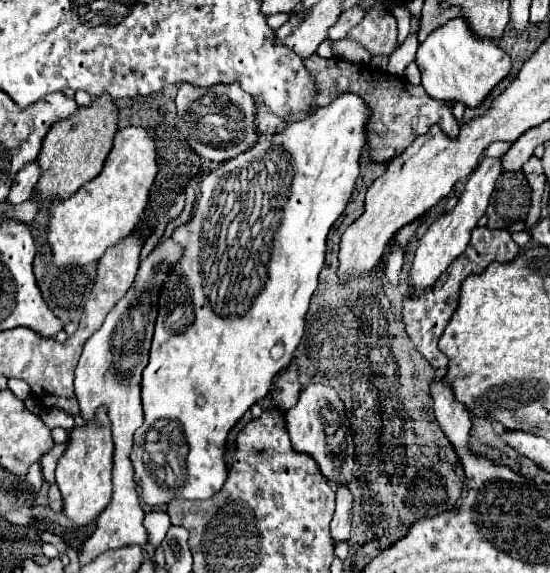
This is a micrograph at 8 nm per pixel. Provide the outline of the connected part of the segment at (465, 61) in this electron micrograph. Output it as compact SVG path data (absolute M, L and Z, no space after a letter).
M454 18L442 28L434 30L418 46L416 64L422 74L422 86L434 100L460 102L466 108L480 108L486 96L512 70L510 56L504 50L500 50L492 40L468 34L464 18Z

